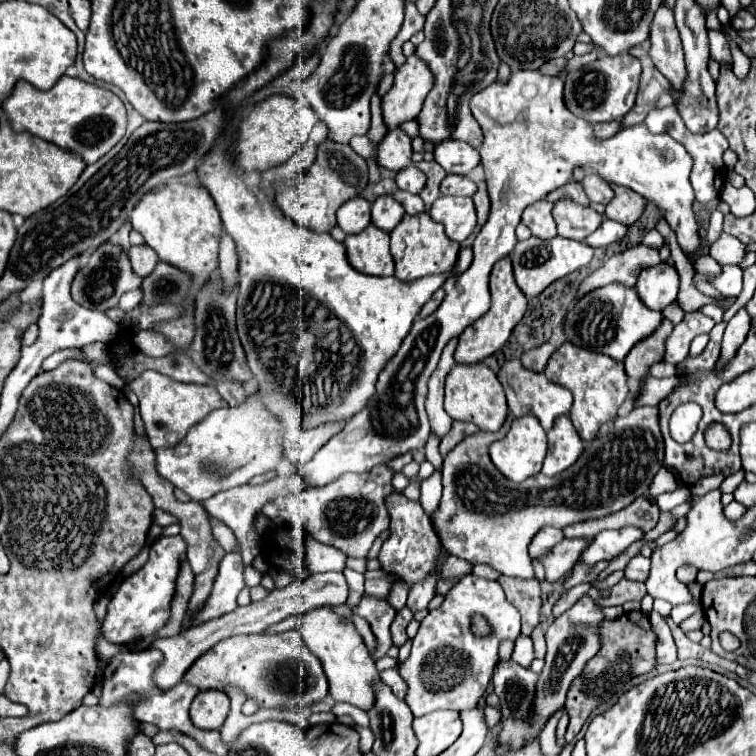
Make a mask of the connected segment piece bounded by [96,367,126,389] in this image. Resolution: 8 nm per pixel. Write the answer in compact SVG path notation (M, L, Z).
M98 367L96 369L96 377L102 379L102 381L106 381L108 385L114 385L116 389L126 387L126 383L116 375L116 369L112 369L112 367Z

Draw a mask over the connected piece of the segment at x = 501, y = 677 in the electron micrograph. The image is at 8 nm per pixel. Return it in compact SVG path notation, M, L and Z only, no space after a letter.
M500 661L494 669L494 693L500 697L504 717L526 717L530 715L534 685L538 675L518 663Z

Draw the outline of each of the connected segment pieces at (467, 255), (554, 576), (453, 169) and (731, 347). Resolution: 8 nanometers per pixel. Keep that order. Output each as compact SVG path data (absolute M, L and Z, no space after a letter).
M462 247L458 253L458 261L456 261L456 271L454 273L464 273L464 269L468 269L472 263L472 251L470 247Z
M576 537L576 539L564 539L562 543L558 543L544 559L540 559L544 563L546 569L546 581L554 583L562 577L566 577L572 569L572 565L578 561L580 553L592 543L590 537Z
M442 141L434 147L434 159L440 163L448 173L456 175L468 175L478 163L480 163L480 153L472 145L464 141Z
M740 309L730 321L728 321L728 325L726 325L726 331L724 331L724 339L722 339L722 353L720 353L720 367L722 365L726 365L732 357L734 357L734 353L736 353L736 349L744 343L744 339L746 339L746 335L748 335L748 331L750 331L750 317L748 317L748 311L746 309Z

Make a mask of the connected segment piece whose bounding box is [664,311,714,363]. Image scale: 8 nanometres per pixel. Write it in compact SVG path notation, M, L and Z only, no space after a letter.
M700 311L686 313L684 319L674 327L672 335L666 341L664 361L668 361L668 363L684 361L688 357L692 339L700 333L710 333L712 327L714 327L714 321L710 317L706 317L704 313L700 313Z

